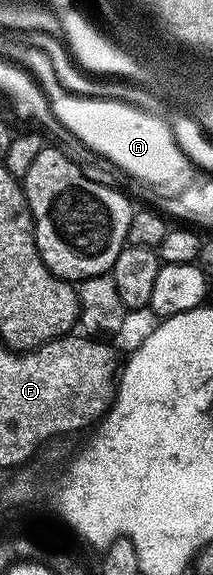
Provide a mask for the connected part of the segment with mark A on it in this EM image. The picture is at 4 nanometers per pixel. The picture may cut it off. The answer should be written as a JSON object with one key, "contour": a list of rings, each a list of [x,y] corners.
{"contour":[[[50,70],[38,78],[42,91],[46,94],[55,118],[74,137],[82,140],[92,151],[106,156],[124,171],[125,175],[148,184],[191,183],[195,176],[192,162],[182,152],[176,140],[171,123],[165,118],[132,106],[126,102],[106,96],[84,98],[71,94],[58,83]]]}

